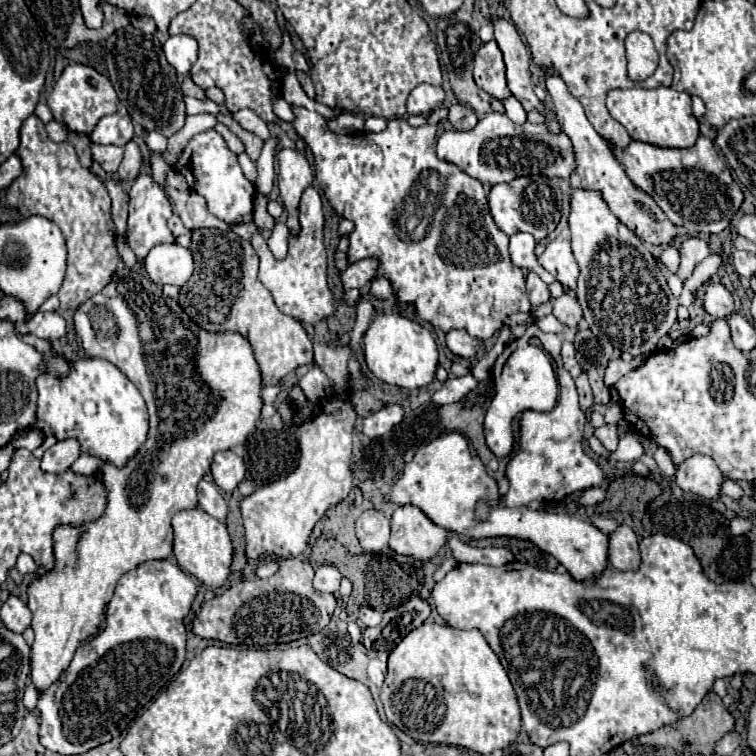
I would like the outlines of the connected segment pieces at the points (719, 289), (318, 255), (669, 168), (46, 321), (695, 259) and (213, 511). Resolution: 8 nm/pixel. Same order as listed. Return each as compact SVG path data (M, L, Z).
M710 282L706 286L706 298L704 298L704 310L714 318L728 318L734 312L734 298L720 282Z
M310 186L302 192L300 224L302 224L302 232L298 238L290 236L290 250L284 260L276 260L272 256L270 248L266 246L266 240L252 238L252 246L260 258L258 280L270 290L276 306L284 314L288 314L300 322L308 322L308 324L316 326L320 320L334 314L334 298L332 298L332 290L328 288L328 282L326 282L326 248L322 242L322 228L324 228L322 196L314 186Z
M700 136L698 142L686 150L660 148L632 140L626 150L614 150L614 154L628 178L654 198L672 224L690 234L722 232L744 202L744 194L734 182L730 168L720 158L714 142L706 136Z
M38 312L28 322L18 322L16 330L20 336L34 334L42 340L58 340L66 334L66 322L58 312Z
M686 236L680 240L678 244L680 248L680 256L682 256L682 264L680 264L680 270L676 272L676 276L680 280L686 280L692 276L692 270L698 262L702 262L708 254L710 254L710 246L708 242L704 242L702 238L698 236Z
M210 480L198 482L198 506L216 520L220 522L226 520L226 500L222 498L218 486Z

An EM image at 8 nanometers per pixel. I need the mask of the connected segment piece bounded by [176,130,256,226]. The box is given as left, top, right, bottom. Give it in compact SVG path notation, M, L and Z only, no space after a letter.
M208 130L204 134L198 134L190 140L190 144L184 148L176 162L176 170L184 174L188 186L202 194L208 202L208 210L218 216L222 222L234 226L234 224L248 224L254 222L254 194L256 188L252 182L248 182L240 170L238 158L234 152L228 150L224 138L216 130Z

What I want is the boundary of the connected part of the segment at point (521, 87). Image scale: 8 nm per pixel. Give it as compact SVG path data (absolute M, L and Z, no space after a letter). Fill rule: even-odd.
M496 18L494 20L494 40L498 42L502 54L504 54L504 62L506 62L506 76L508 76L508 88L512 90L512 94L522 102L524 110L538 110L544 112L546 120L546 128L550 134L560 134L562 126L556 120L556 114L536 98L534 94L534 86L530 82L530 54L528 48L524 46L516 26L504 18Z

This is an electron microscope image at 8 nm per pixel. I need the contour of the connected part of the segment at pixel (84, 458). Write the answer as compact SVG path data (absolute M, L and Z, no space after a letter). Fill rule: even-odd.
M82 453L81 456L76 460L70 467L70 470L83 474L83 475L93 475L102 461L94 456L87 453Z

